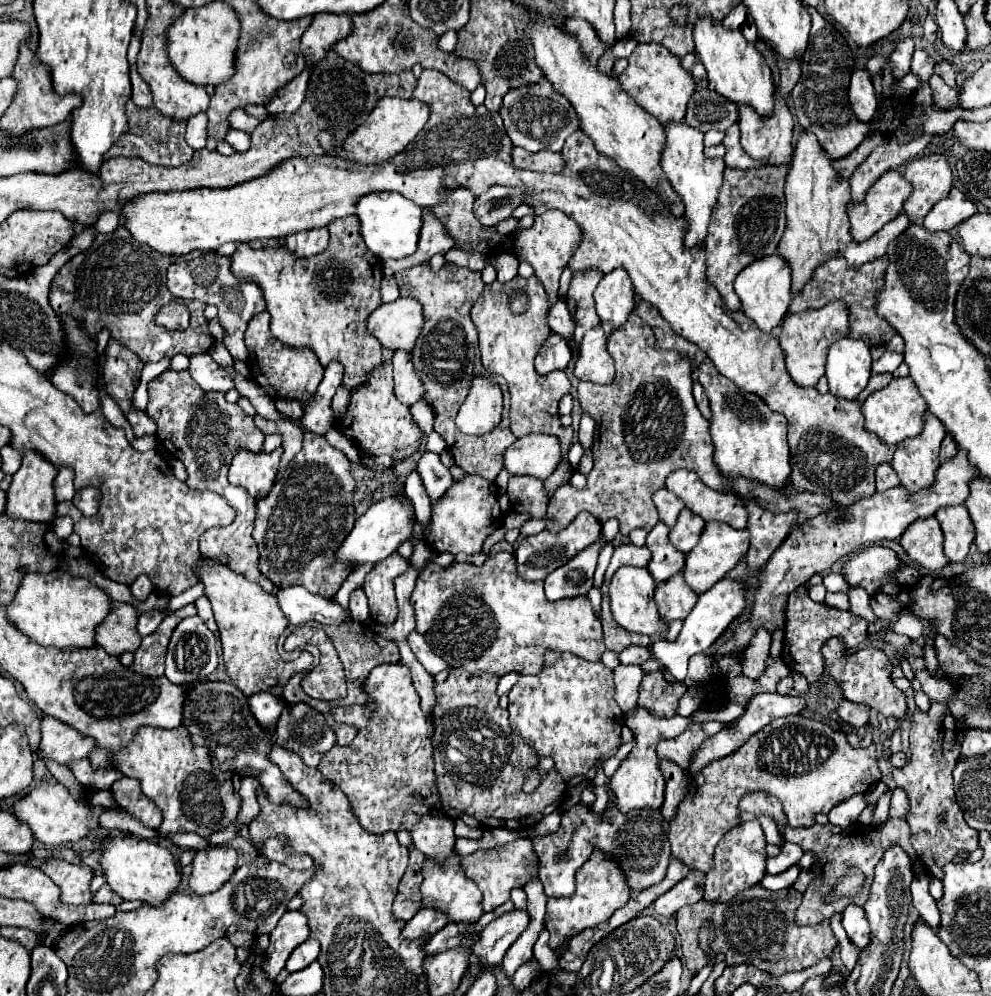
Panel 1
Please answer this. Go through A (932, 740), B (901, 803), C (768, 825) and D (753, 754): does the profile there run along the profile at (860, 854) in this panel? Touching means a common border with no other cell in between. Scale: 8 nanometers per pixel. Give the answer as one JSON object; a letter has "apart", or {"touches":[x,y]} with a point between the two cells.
{"A":{"touches":[911,839]},"B":{"touches":[897,818]},"C":{"touches":[781,835]},"D":{"touches":[800,827]}}

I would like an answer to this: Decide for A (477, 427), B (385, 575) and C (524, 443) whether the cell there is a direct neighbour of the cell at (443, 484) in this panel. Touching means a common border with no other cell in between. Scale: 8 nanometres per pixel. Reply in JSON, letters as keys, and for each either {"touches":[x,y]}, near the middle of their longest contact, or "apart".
{"A":"apart","B":"apart","C":"apart"}

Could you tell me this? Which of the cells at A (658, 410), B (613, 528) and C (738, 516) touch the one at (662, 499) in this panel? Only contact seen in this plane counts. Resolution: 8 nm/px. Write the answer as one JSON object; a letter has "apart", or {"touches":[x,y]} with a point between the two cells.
{"A":{"touches":[654,502]},"B":"apart","C":{"touches":[676,495]}}

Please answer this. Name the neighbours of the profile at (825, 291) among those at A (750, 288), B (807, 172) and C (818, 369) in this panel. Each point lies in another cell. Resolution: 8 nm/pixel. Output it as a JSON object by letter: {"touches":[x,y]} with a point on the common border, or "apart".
{"A":{"touches":[790,303]},"B":{"touches":[846,263]},"C":{"touches":[824,306]}}

